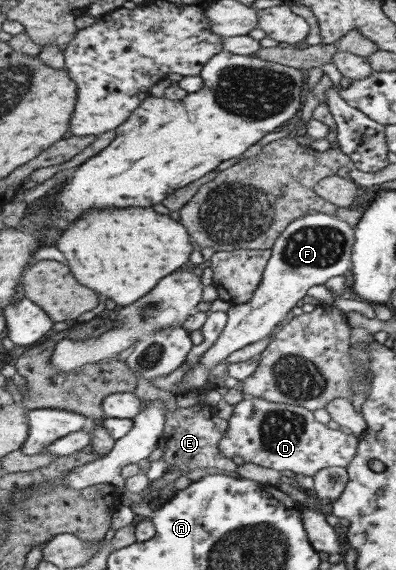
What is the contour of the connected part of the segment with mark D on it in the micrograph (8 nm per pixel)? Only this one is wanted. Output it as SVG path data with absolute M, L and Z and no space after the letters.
M254 397L244 399L234 405L229 418L229 430L221 443L223 456L241 457L245 462L282 472L290 470L312 477L320 468L338 466L346 468L355 456L357 438L338 430L330 430L316 422L313 412L301 405L275 403Z

